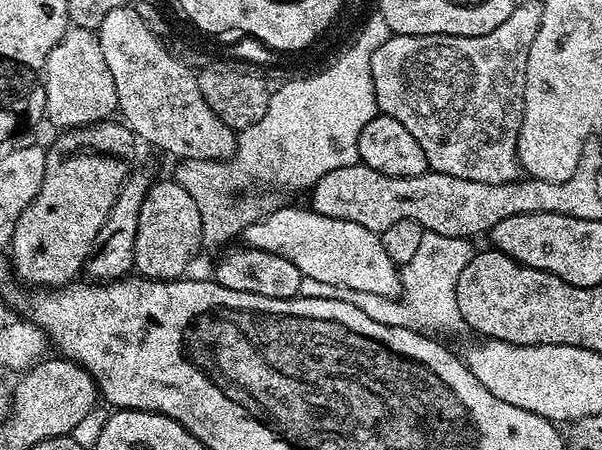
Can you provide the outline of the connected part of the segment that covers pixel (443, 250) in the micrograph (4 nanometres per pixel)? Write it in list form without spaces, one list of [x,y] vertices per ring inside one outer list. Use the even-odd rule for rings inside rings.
[[[424,233],[413,260],[401,266],[402,295],[407,296],[412,312],[419,317],[418,325],[424,331],[444,330],[447,334],[455,334],[462,329],[455,293],[457,276],[461,276],[461,268],[465,268],[465,264],[469,264],[471,259],[473,253],[471,246],[472,243],[466,238]]]

